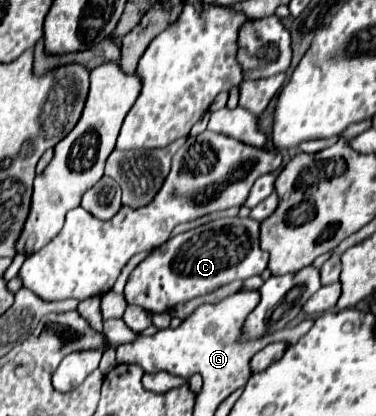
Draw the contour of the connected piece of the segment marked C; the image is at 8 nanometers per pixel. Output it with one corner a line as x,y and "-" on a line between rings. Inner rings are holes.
217,218
195,230
179,234
155,248
129,276
127,304
161,314
197,296
205,296
233,280
245,280
267,268
269,254
259,248
259,222
253,218

